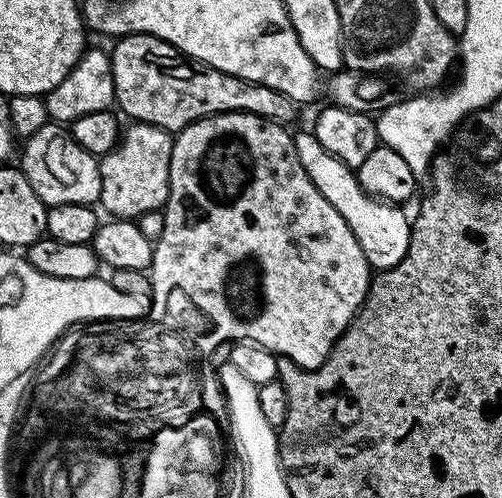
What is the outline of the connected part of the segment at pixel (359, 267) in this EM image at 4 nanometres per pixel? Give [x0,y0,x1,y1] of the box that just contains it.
[149,114,373,370]

